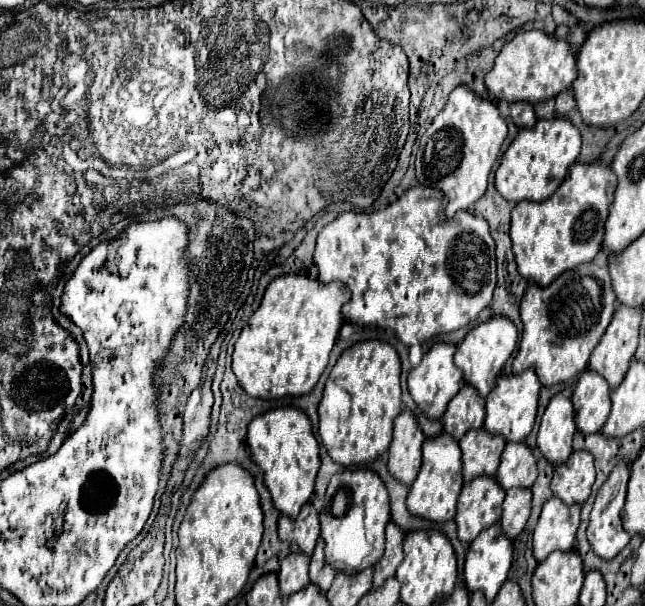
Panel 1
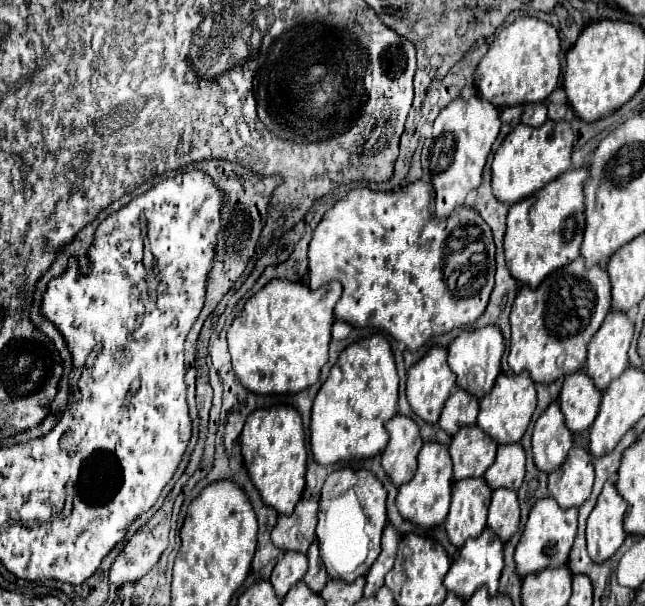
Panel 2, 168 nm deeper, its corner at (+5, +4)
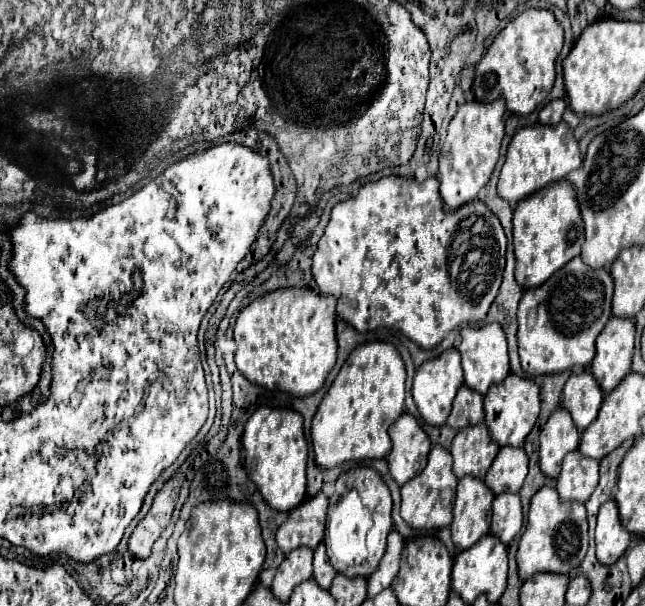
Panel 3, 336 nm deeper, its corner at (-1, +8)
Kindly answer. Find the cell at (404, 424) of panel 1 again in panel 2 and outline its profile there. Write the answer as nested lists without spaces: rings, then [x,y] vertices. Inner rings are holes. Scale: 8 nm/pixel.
[[[396,415],[386,423],[390,441],[382,453],[382,467],[394,481],[394,487],[408,483],[418,467],[418,453],[422,449],[422,437],[418,425],[404,415]]]

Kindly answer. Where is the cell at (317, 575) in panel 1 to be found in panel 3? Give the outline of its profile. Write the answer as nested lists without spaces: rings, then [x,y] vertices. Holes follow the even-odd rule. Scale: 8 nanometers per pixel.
[[[320,543],[314,551],[314,579],[316,583],[322,587],[322,589],[330,589],[330,583],[334,579],[336,571],[332,569],[332,565],[328,563],[328,557],[326,557],[326,549],[324,549],[324,543]]]

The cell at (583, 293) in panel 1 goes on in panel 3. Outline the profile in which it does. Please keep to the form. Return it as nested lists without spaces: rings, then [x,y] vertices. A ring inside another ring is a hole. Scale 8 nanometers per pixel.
[[[574,257],[544,285],[526,289],[518,307],[518,355],[522,369],[528,375],[550,375],[590,365],[594,341],[612,317],[612,293],[614,279],[608,269],[590,269],[582,257]],[[530,311],[536,311],[534,325],[528,325]]]

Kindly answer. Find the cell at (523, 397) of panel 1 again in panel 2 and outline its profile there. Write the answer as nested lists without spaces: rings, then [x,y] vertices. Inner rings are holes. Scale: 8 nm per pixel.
[[[528,373],[520,375],[500,375],[496,379],[494,389],[480,399],[480,413],[478,413],[478,427],[494,437],[498,443],[518,443],[532,419],[536,409],[536,389],[534,381]]]

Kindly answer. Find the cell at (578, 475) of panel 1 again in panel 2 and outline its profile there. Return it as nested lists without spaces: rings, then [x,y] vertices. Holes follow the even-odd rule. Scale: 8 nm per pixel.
[[[572,447],[566,461],[548,475],[550,495],[562,509],[580,507],[592,491],[594,467],[592,457],[582,447]]]

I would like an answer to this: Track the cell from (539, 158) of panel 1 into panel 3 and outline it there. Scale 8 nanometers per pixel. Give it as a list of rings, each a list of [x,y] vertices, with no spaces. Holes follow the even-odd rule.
[[[564,121],[558,125],[528,125],[520,127],[506,151],[506,161],[502,165],[498,193],[510,205],[516,205],[524,197],[540,191],[542,187],[564,179],[568,173],[576,171],[582,165],[582,155],[578,151],[578,141],[574,137],[574,129],[570,129]]]

